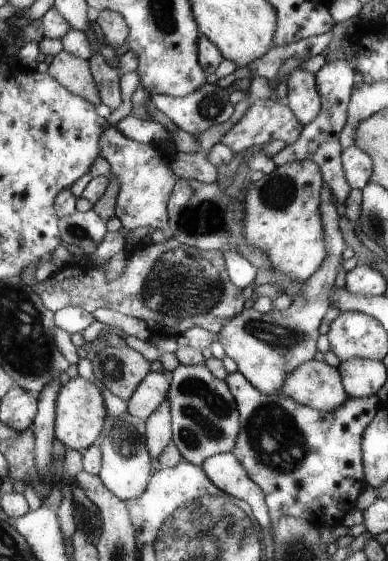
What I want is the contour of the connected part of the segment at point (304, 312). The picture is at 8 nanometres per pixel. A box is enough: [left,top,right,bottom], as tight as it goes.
[218,185,347,396]

